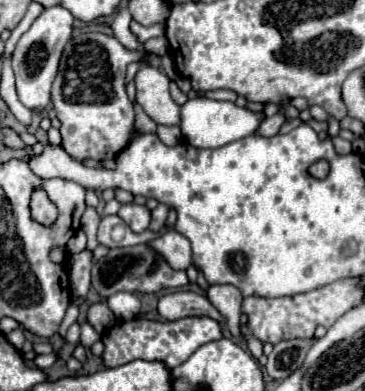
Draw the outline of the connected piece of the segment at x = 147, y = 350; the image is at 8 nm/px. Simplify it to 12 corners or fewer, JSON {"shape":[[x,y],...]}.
{"shape":[[211,317],[133,319],[103,335],[107,367],[167,369],[223,337]]}

